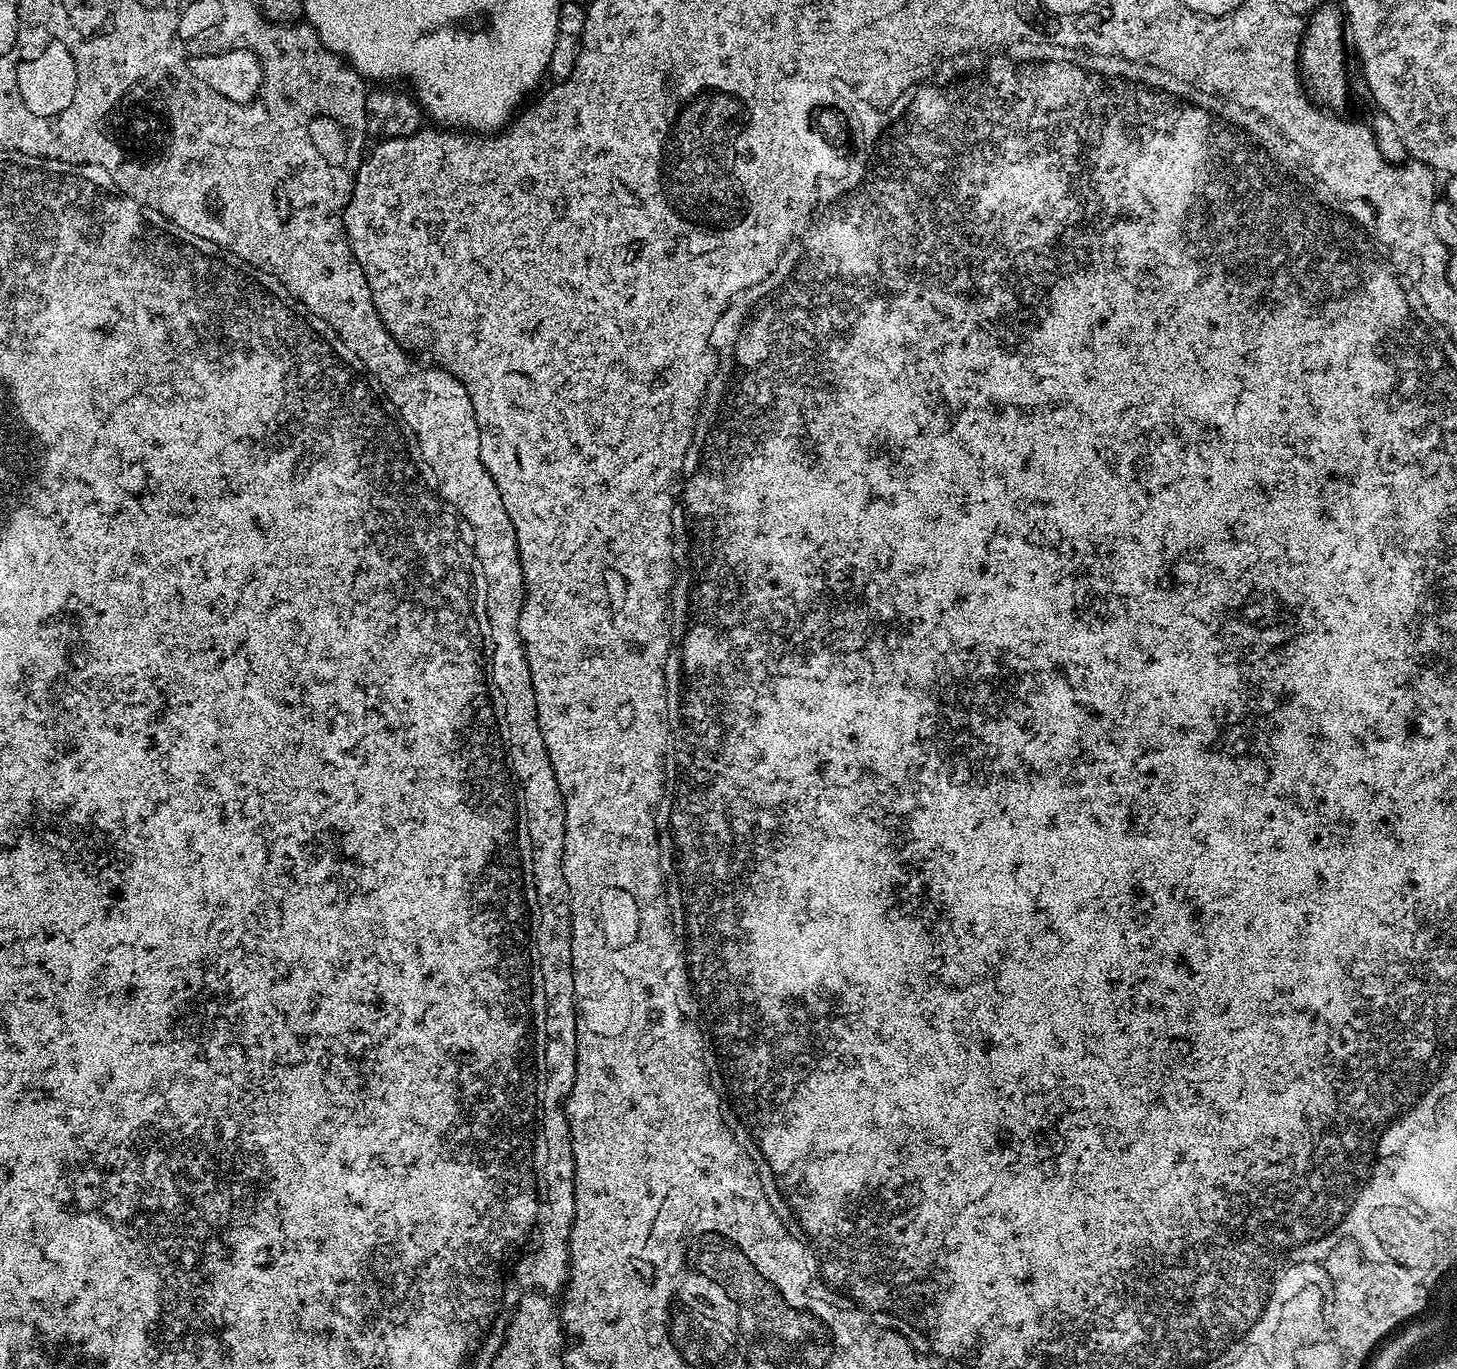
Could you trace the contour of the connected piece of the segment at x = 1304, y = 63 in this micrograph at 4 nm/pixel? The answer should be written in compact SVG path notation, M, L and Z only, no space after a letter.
M1321 6L1307 17L1304 37L1300 40L1298 71L1309 97L1325 110L1340 110L1348 100L1348 56L1344 44L1346 48L1346 20L1339 7Z

